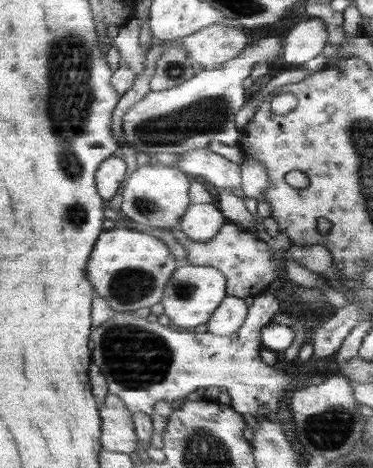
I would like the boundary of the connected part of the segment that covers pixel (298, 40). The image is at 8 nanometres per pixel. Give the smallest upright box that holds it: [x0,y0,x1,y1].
[283,18,328,64]

